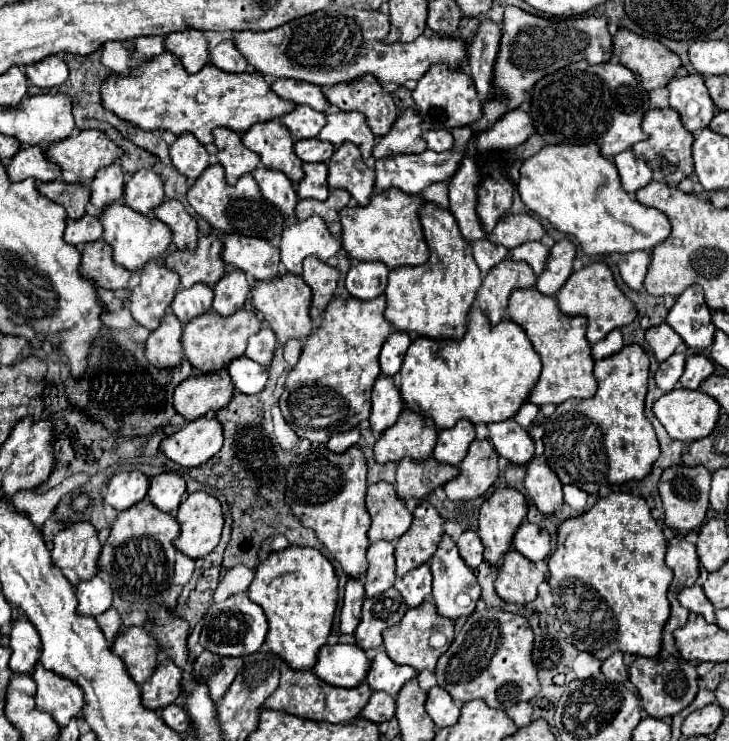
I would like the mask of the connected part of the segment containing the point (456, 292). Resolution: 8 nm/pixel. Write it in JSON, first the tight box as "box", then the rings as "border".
{"box":[381,201,481,375],"border":[[[425,201],[421,207],[421,225],[425,241],[429,245],[429,259],[417,267],[395,267],[389,271],[387,285],[387,309],[385,319],[395,327],[381,349],[383,375],[397,375],[403,363],[403,355],[411,345],[409,333],[425,335],[431,339],[461,339],[467,325],[467,313],[475,301],[475,293],[481,287],[481,273],[471,255],[471,243],[461,237],[459,225],[449,209],[437,203]]]}

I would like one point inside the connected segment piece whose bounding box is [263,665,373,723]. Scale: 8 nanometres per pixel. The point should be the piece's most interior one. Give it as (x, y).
(302, 693)

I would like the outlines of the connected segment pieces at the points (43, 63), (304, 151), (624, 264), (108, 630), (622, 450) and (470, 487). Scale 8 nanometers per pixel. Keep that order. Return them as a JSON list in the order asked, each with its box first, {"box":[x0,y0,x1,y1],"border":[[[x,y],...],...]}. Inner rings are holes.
[{"box":[25,55,69,87],"border":[[[49,55],[33,65],[27,65],[25,73],[37,87],[59,87],[69,77],[67,63],[59,55]]]},{"box":[295,139,335,163],"border":[[[301,139],[301,141],[295,143],[295,153],[305,163],[317,163],[317,161],[327,163],[329,157],[333,155],[333,151],[335,151],[335,147],[329,141]]]},{"box":[619,251,651,291],"border":[[[633,251],[633,253],[625,253],[619,259],[619,273],[623,277],[623,281],[639,291],[643,285],[643,279],[647,275],[647,267],[649,267],[651,255],[647,251]]]},{"box":[95,607,121,643],"border":[[[111,607],[111,609],[107,609],[105,613],[97,615],[95,619],[97,619],[97,623],[99,623],[101,631],[105,633],[105,639],[107,639],[109,643],[113,643],[113,639],[115,639],[115,637],[117,637],[117,633],[119,633],[119,627],[121,627],[119,613]]]},{"box":[545,345,659,495],"border":[[[625,345],[619,353],[595,361],[595,377],[599,389],[589,399],[567,399],[565,403],[557,405],[555,413],[545,419],[545,457],[549,467],[557,473],[563,485],[575,485],[589,495],[605,495],[611,483],[625,483],[633,479],[643,479],[653,463],[659,459],[659,443],[651,423],[647,421],[643,407],[649,383],[649,357],[639,345]]]},{"box":[445,439,497,501],"border":[[[475,439],[469,445],[465,459],[459,463],[459,475],[445,483],[445,493],[451,501],[477,499],[495,483],[497,479],[497,451],[485,439]]]}]

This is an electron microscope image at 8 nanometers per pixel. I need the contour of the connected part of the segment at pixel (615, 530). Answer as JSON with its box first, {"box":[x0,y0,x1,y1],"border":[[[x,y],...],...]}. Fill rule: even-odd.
{"box":[549,493,673,683],"border":[[[629,493],[601,497],[587,513],[565,519],[557,529],[557,549],[549,557],[549,585],[557,619],[577,649],[597,659],[607,657],[601,671],[609,681],[625,683],[629,679],[623,653],[657,657],[661,651],[661,629],[669,619],[667,587],[673,579],[671,569],[663,561],[665,551],[663,531],[651,517],[645,499]],[[593,571],[601,573],[593,577]],[[563,585],[571,587],[563,589]]]}

